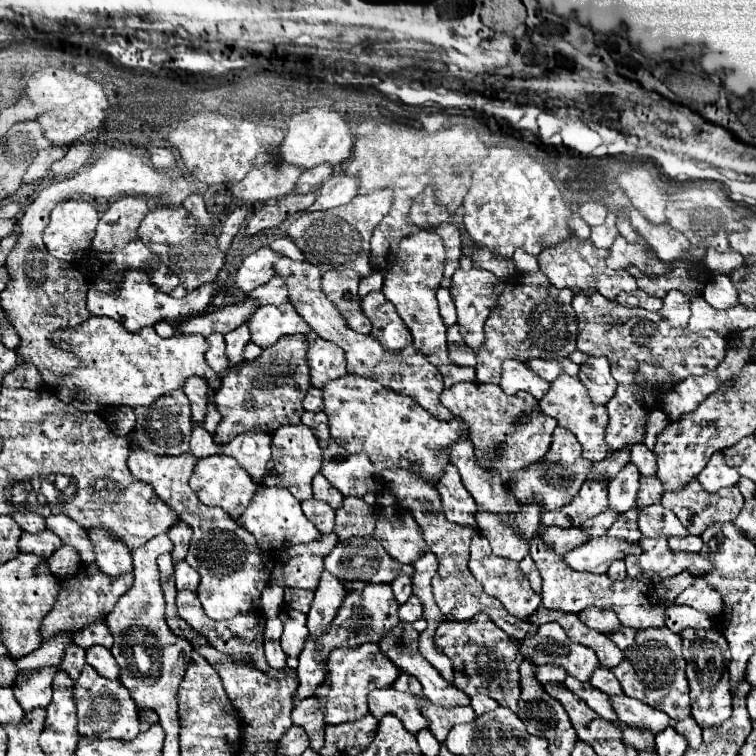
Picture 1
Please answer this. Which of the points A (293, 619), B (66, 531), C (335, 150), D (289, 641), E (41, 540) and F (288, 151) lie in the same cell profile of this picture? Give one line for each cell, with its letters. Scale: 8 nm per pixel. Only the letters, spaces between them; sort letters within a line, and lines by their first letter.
A D
B
C F
E

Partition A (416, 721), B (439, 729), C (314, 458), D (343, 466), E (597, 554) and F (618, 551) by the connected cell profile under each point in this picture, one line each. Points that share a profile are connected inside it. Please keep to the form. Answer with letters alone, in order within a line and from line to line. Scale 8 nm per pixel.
A
B
C
D
E F

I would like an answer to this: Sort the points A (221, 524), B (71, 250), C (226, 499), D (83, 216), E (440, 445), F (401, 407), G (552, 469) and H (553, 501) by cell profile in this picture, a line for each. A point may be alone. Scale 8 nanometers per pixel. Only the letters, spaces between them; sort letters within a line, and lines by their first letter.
A
B D
C
E F
G H

